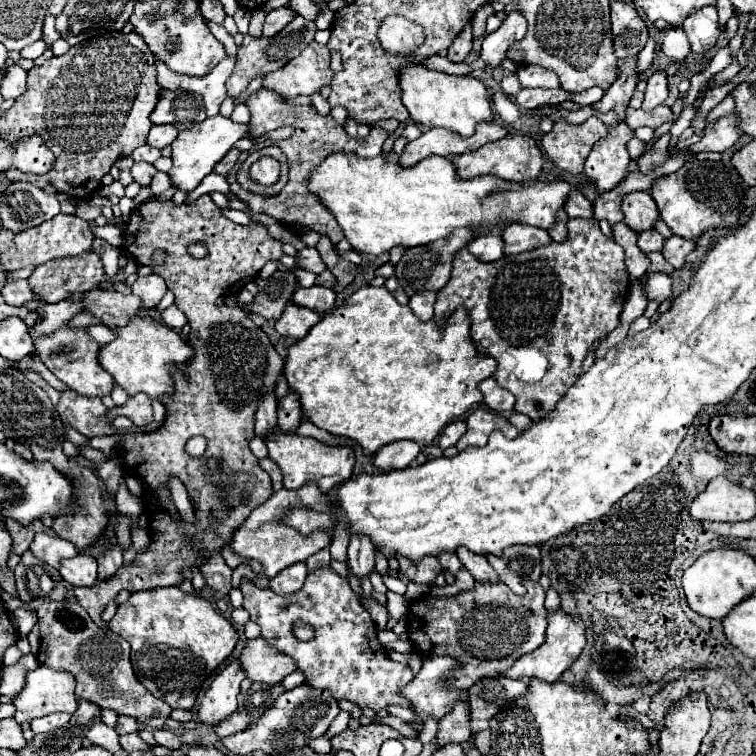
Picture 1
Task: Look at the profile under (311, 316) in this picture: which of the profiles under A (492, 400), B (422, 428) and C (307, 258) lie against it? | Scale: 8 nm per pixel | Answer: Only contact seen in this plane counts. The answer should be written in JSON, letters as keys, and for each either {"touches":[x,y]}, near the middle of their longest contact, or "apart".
{"A":"apart","B":{"touches":[307,331]},"C":"apart"}

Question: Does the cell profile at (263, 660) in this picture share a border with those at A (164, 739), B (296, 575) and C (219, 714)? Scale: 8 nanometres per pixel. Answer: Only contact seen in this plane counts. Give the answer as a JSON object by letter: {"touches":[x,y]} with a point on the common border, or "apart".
{"A":"apart","B":"apart","C":{"touches":[242,668]}}

